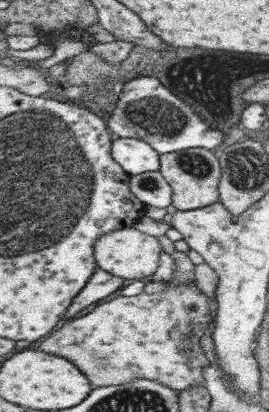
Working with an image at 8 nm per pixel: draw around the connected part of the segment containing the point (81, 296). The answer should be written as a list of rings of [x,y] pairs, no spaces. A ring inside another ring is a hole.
[[[97,269],[95,276],[91,278],[91,282],[75,298],[74,305],[70,306],[70,310],[66,314],[66,320],[68,320],[68,317],[71,319],[75,314],[79,314],[83,308],[87,308],[87,306],[91,306],[91,304],[95,304],[95,302],[111,296],[113,292],[117,292],[125,284],[123,278],[113,276],[113,274],[105,271],[103,269]]]

